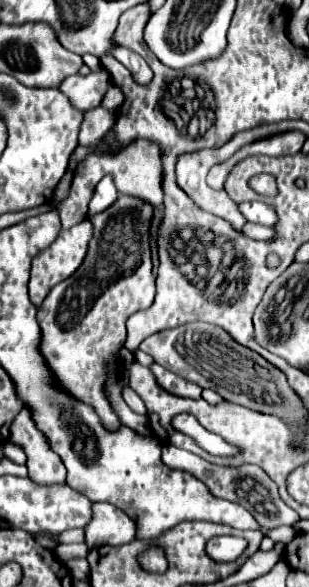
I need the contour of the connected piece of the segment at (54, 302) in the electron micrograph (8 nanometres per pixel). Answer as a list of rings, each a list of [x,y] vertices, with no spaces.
[[[119,195],[109,209],[93,215],[93,237],[79,271],[53,287],[37,313],[41,325],[41,353],[59,385],[69,395],[93,405],[107,429],[121,427],[105,393],[107,367],[115,361],[117,351],[125,343],[125,321],[129,315],[151,307],[155,297],[149,247],[153,213],[155,207],[151,203]]]

